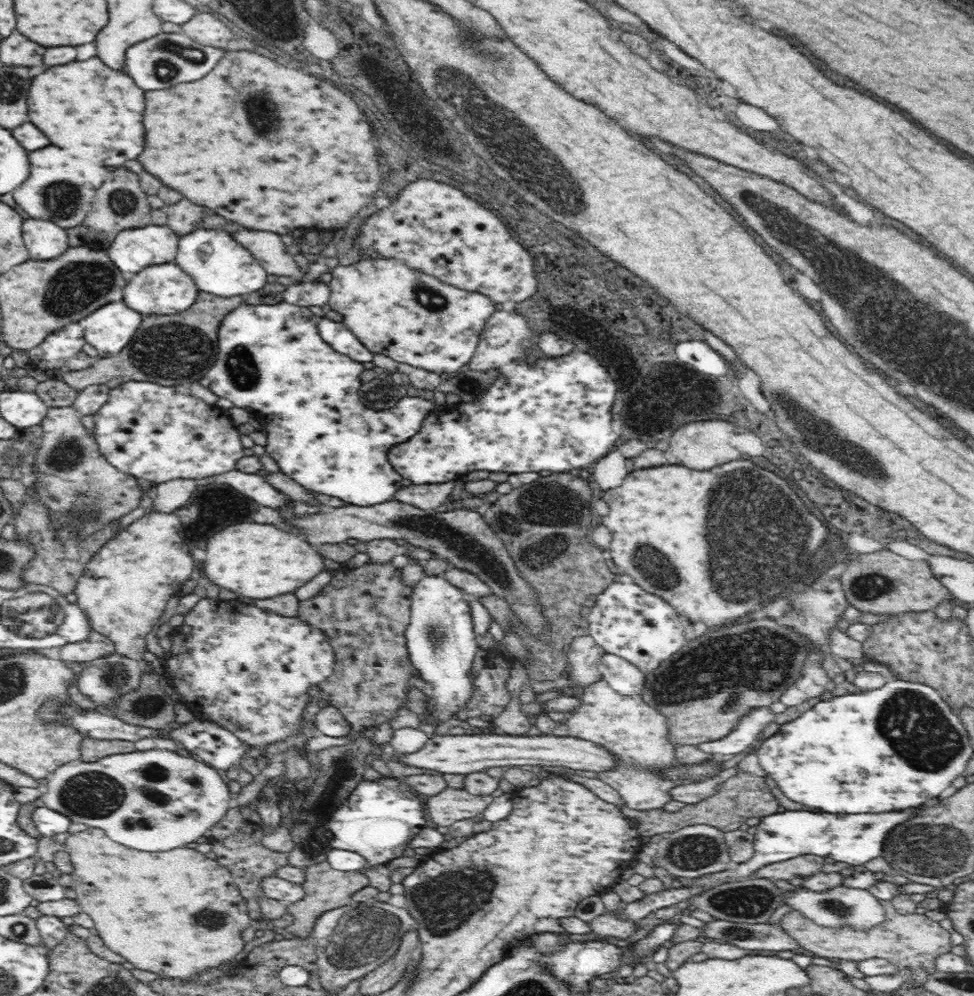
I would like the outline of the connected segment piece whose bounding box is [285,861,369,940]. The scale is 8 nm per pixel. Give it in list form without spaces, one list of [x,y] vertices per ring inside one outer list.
[[[327,861],[306,867],[304,872],[305,881],[300,886],[305,890],[305,896],[300,901],[287,905],[287,912],[294,917],[294,921],[285,931],[300,940],[313,936],[315,922],[325,911],[332,911],[353,903],[353,895],[369,885],[369,879],[360,871],[335,870]]]

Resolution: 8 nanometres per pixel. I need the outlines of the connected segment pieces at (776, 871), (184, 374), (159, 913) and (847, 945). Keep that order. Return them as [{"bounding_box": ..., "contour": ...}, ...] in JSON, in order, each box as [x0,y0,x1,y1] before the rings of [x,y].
[{"bounding_box":[754,855,826,881],"contour":[[[804,855],[768,864],[768,866],[760,868],[754,876],[762,877],[762,879],[776,878],[785,881],[794,877],[810,877],[823,870],[826,866],[824,862],[826,862],[824,857]]]},{"bounding_box":[62,291,242,392],"contour":[[[202,291],[195,302],[198,302],[196,306],[178,314],[148,316],[141,322],[136,336],[124,350],[115,355],[98,356],[98,360],[84,370],[63,371],[62,381],[78,392],[88,386],[104,384],[118,376],[126,381],[149,381],[160,386],[189,386],[199,382],[216,362],[216,332],[219,330],[220,322],[242,304],[242,298],[222,298]]]},{"bounding_box":[64,827,250,980],"contour":[[[90,827],[76,832],[64,842],[74,871],[71,887],[82,911],[92,916],[94,926],[104,945],[138,970],[148,970],[158,978],[204,980],[229,964],[245,948],[242,933],[250,926],[248,903],[236,887],[231,872],[220,863],[206,858],[192,848],[170,850],[164,854],[148,854],[128,850],[112,842],[104,830]]]},{"bounding_box":[780,901,954,974],"contour":[[[882,901],[882,907],[887,912],[887,918],[884,924],[872,927],[872,930],[853,930],[852,926],[817,926],[796,910],[788,912],[782,918],[780,926],[786,935],[790,936],[806,953],[815,957],[854,960],[856,963],[870,958],[881,958],[891,962],[898,971],[902,969],[913,971],[921,968],[927,974],[937,974],[936,958],[951,952],[954,947],[950,932],[940,926],[939,922],[934,922],[925,915],[898,914],[889,901]]]}]

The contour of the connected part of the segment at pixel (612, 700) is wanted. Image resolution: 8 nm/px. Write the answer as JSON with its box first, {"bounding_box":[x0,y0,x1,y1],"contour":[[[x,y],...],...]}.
{"bounding_box":[565,679,685,810],"contour":[[[603,679],[584,688],[580,700],[581,706],[565,720],[569,735],[603,746],[619,761],[617,769],[599,772],[598,778],[615,788],[625,806],[632,810],[662,809],[666,802],[672,800],[672,788],[685,783],[659,776],[668,766],[678,763],[674,757],[676,746],[667,738],[666,717],[646,704],[641,695],[624,696]]]}

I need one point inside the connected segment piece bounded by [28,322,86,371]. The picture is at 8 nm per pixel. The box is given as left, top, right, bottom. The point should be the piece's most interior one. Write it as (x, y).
(53, 352)

